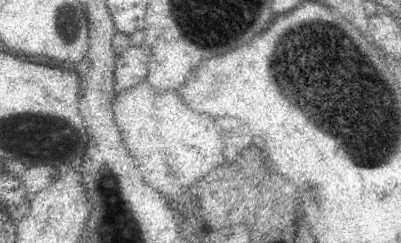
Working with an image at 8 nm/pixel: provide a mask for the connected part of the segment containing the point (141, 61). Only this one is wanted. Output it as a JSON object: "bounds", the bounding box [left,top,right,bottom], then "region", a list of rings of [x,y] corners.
{"bounds":[114,44,148,95],"region":[[[130,44],[118,55],[114,71],[116,95],[132,89],[132,86],[146,79],[147,62],[148,59],[142,45],[137,47]]]}

